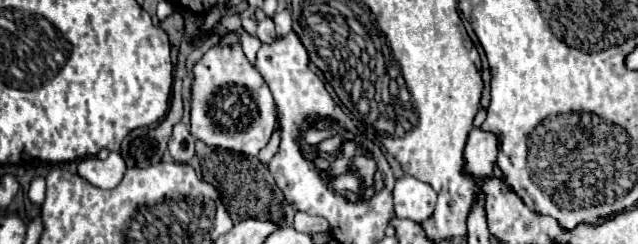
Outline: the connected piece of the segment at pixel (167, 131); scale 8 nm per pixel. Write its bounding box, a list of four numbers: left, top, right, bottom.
[121,78,183,168]

